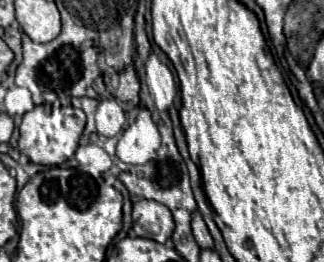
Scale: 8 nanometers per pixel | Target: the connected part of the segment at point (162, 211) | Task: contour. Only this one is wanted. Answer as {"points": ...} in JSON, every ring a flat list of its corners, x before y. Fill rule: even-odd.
{"points":[[140,199,138,203,134,203,132,219,134,219,132,229,138,237,146,237,146,239,154,239,158,243,166,243,174,233,172,213,168,207,160,205,158,201]]}

